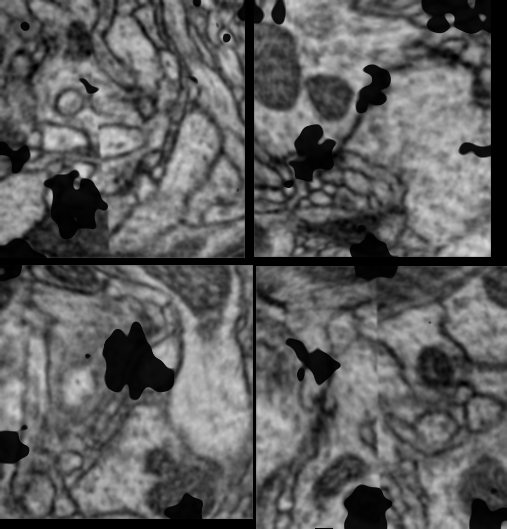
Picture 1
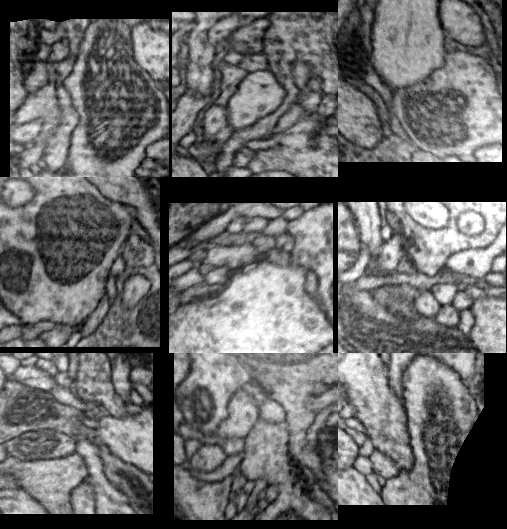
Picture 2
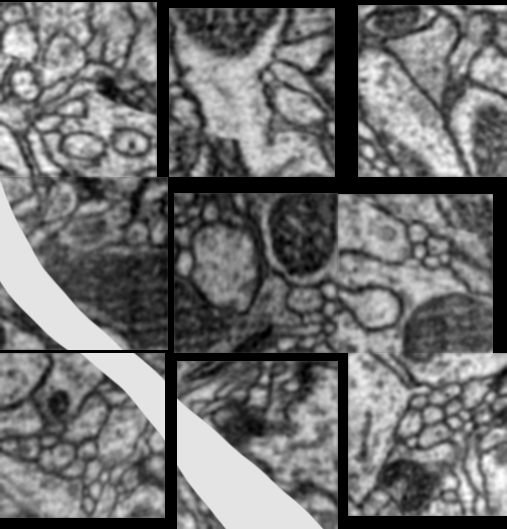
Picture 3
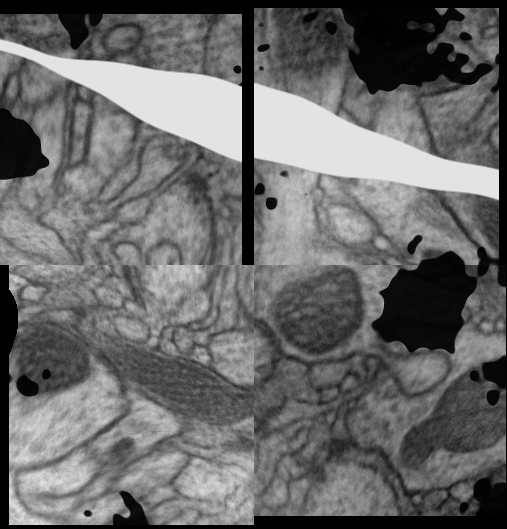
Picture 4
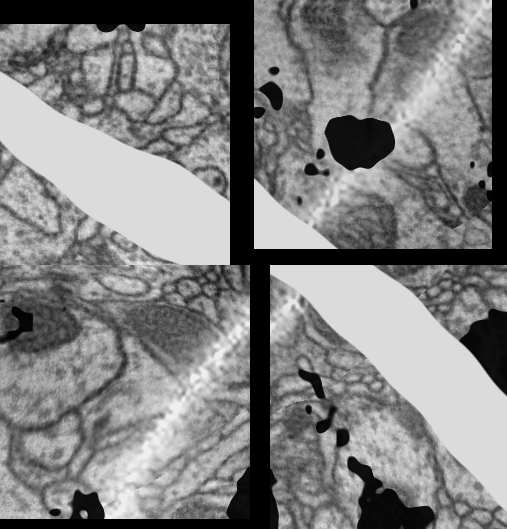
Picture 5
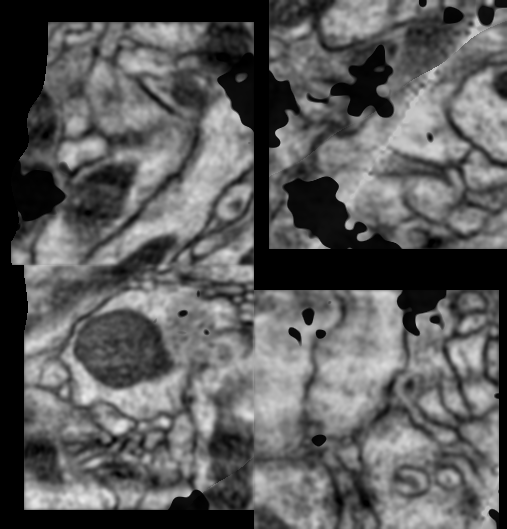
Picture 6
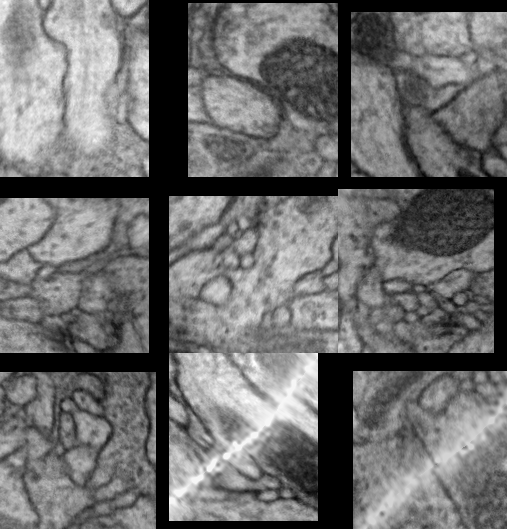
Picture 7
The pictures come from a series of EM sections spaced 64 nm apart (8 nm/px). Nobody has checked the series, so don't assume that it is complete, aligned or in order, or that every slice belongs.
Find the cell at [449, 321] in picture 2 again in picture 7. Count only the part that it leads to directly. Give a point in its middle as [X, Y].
[314, 282]

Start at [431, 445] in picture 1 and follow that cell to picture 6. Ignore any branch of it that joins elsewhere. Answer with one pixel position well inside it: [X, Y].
[465, 221]

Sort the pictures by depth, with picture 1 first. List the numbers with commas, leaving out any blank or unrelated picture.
1, 2, 3, 4, 5, 6, 7

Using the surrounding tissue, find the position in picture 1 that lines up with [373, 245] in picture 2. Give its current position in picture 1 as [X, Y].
[170, 188]

